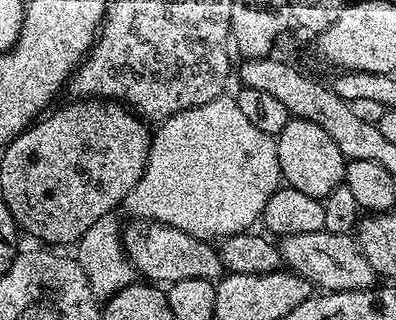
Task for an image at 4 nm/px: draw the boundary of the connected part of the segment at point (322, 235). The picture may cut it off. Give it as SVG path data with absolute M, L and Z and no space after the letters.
M324 229L310 233L291 233L279 241L279 257L286 270L306 277L318 290L331 293L372 289L375 274L358 243L350 235L335 235Z

